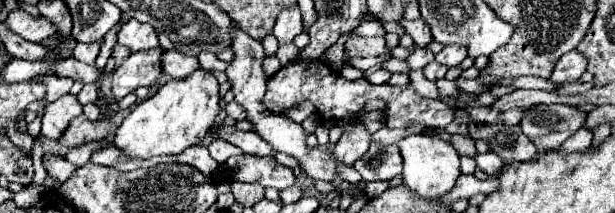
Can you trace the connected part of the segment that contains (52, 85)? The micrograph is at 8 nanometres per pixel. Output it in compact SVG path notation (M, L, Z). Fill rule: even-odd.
M41 76L41 78L37 78L37 80L47 86L45 106L51 104L51 100L55 100L55 98L67 94L67 92L71 90L71 86L73 86L73 80L69 80L69 78L59 78L59 76L45 76L45 78Z

